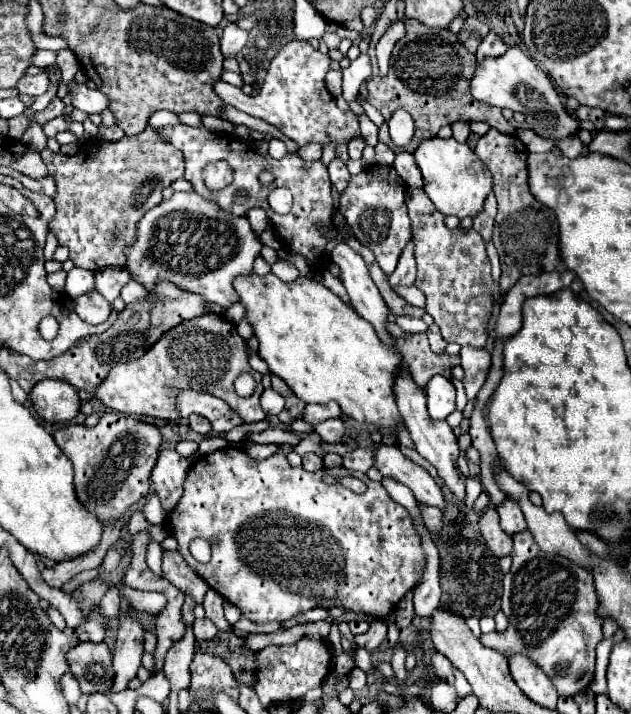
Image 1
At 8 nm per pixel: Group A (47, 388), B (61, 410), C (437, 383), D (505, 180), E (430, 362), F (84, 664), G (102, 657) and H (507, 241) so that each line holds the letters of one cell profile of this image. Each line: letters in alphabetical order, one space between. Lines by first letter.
A B
C
D H
E
F G

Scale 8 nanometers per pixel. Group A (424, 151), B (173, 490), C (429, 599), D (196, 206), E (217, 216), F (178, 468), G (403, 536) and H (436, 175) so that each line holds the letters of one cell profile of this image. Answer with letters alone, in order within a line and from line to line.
A H
B F
C
D E
G

